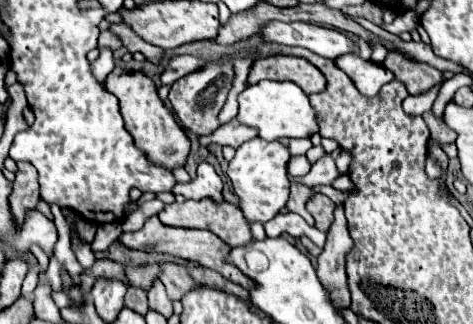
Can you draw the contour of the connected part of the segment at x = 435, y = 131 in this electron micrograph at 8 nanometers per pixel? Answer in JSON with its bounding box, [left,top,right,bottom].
[423,112,457,144]

